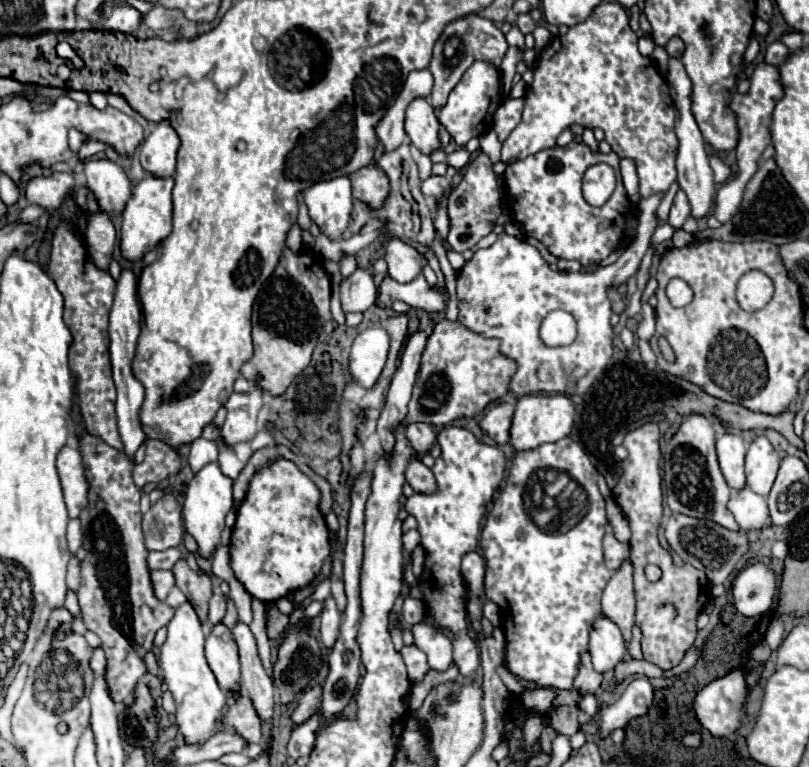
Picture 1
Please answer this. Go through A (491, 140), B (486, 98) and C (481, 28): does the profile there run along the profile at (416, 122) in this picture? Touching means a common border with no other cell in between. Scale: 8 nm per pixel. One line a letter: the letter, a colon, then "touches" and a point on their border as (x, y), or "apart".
A: apart
B: touches (436, 118)
C: touches (431, 104)

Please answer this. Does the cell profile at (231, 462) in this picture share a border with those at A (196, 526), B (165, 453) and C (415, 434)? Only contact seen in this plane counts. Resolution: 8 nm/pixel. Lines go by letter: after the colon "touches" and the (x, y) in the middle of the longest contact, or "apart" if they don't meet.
A: touches (222, 472)
B: apart
C: apart

